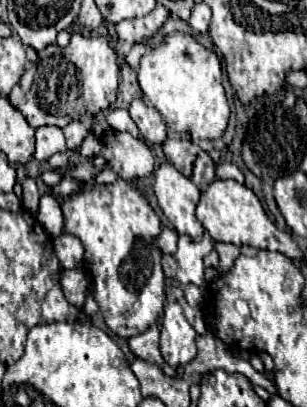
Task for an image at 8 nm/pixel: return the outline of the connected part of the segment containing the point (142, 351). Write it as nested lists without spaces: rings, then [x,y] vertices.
[[[154,324],[154,326],[148,328],[146,332],[130,338],[128,344],[130,344],[130,350],[132,350],[138,358],[142,358],[142,360],[146,360],[146,362],[154,362],[154,364],[158,364],[168,376],[174,376],[176,370],[172,370],[172,368],[162,360],[162,356],[160,356],[158,338],[160,338],[160,330],[158,330],[158,326]]]

